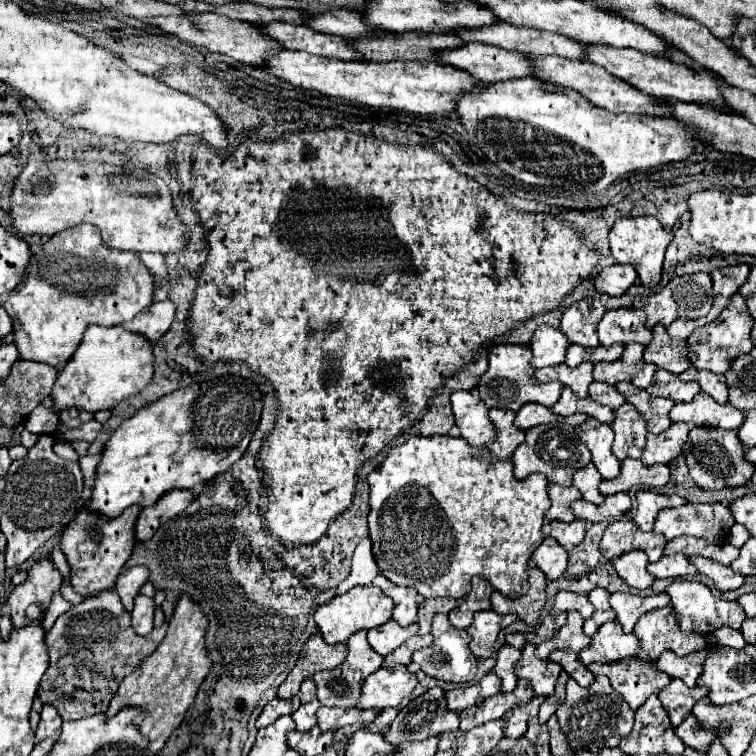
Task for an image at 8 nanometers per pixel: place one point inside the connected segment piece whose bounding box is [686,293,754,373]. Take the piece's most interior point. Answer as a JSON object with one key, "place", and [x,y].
{"place":[713,347]}

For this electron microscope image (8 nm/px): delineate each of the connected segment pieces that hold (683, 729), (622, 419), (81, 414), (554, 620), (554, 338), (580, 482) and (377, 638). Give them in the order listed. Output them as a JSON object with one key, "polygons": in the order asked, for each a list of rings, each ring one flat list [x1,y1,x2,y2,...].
{"polygons":[[[690,715,686,721,682,721,682,725,676,727,676,735,684,741,684,745,694,747,698,751,706,751,710,747,710,743,718,737,718,731,702,729,702,725,698,725,696,717]],[[624,403,614,411,614,421,610,423,610,427,614,431,612,453,618,457,618,461,624,461,626,457,640,459,648,433,642,415,638,415,638,411,630,403]],[[64,409,60,413,60,423,64,427,68,427,68,429,78,427,78,425,84,425,84,423,88,423,92,419,94,419,94,415,92,413,86,413,84,409]],[[560,613,560,615,556,615,556,617,546,615,544,621,528,635,528,639,530,639,534,645,540,645,540,643,544,643,546,639,554,637,564,623,566,623,566,613]],[[540,325,534,331,534,337,530,339,530,349,532,349,532,367,550,367,564,363,566,349,568,349,568,339,560,329]],[[588,463,586,467,582,467,582,469,578,469,574,473,572,485,582,493,584,501,594,503,594,505,602,505,604,503,604,495,598,491,600,481,602,481,600,473,596,471,596,467,592,463]],[[388,621,380,627,374,627,368,631,368,643,376,649,378,655,386,657,388,653,392,653,396,647,400,647,408,637,416,635,418,625,410,625,410,627,402,627,396,621]]]}

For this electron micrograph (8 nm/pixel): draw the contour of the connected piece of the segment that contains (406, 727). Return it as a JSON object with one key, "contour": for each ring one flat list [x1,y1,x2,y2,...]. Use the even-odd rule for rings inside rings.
{"contour":[[432,687,420,697,412,699,398,713,398,717,390,725,390,731,384,737,392,745,422,741,444,731,456,731,458,723,458,715,446,709,446,691,440,687]]}

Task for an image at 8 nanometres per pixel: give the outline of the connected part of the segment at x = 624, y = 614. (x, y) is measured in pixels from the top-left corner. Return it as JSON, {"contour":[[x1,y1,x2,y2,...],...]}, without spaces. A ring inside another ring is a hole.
{"contour":[[612,593,610,595,610,605,616,611,616,617,622,623,626,633,632,633,638,617,642,613,648,613,652,609,660,609,660,607,664,607,668,603,670,601,668,601,668,597,664,593,648,595,648,597,632,595,632,593]]}

